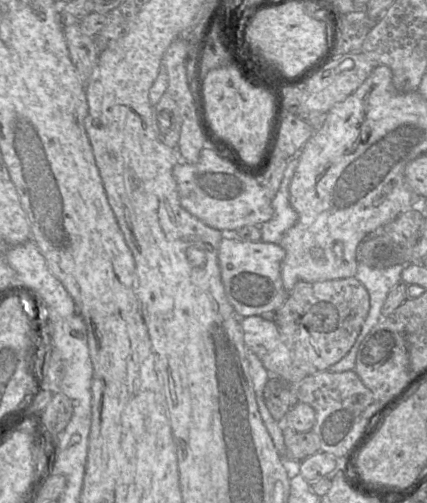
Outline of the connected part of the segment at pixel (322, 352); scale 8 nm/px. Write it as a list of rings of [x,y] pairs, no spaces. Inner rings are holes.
[[[356,277],[325,281],[298,281],[283,305],[275,312],[275,322],[300,370],[314,374],[328,370],[352,348],[370,308],[370,297]]]

